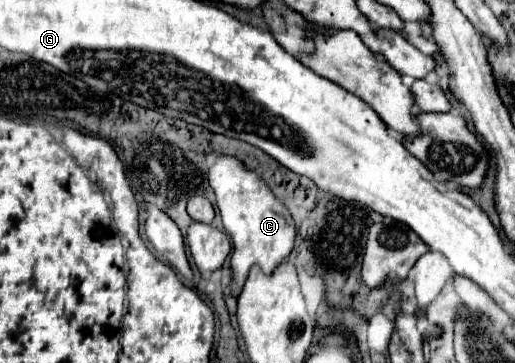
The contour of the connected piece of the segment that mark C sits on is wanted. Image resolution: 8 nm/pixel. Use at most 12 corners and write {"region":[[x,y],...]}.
{"region":[[239,159],[209,183],[231,239],[231,295],[291,253],[283,203]]}

